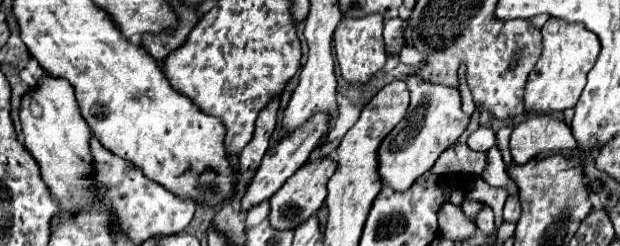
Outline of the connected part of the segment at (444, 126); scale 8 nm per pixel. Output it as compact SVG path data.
M418 75L406 79L410 89L410 105L406 117L390 131L378 149L382 183L390 185L394 191L406 191L424 171L432 169L442 151L456 143L456 139L466 131L470 115L462 111L458 89L424 81Z

